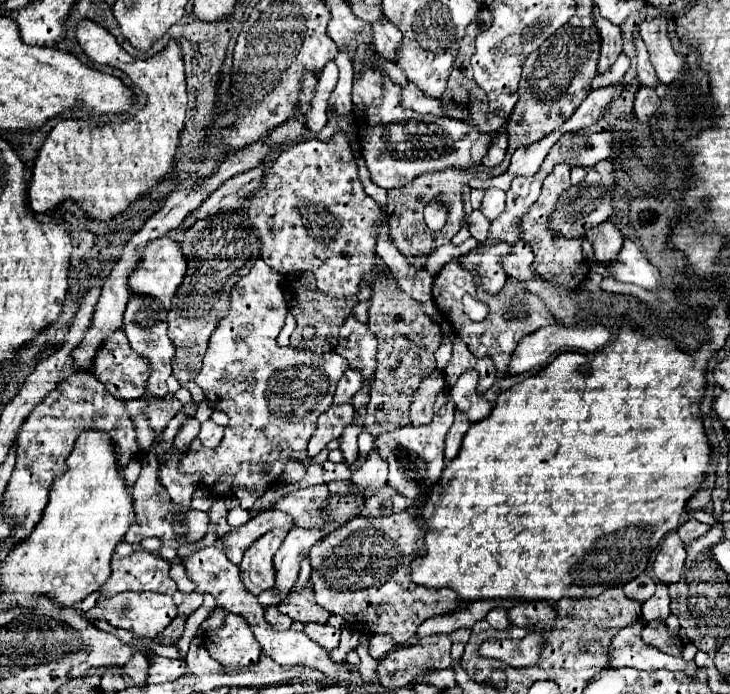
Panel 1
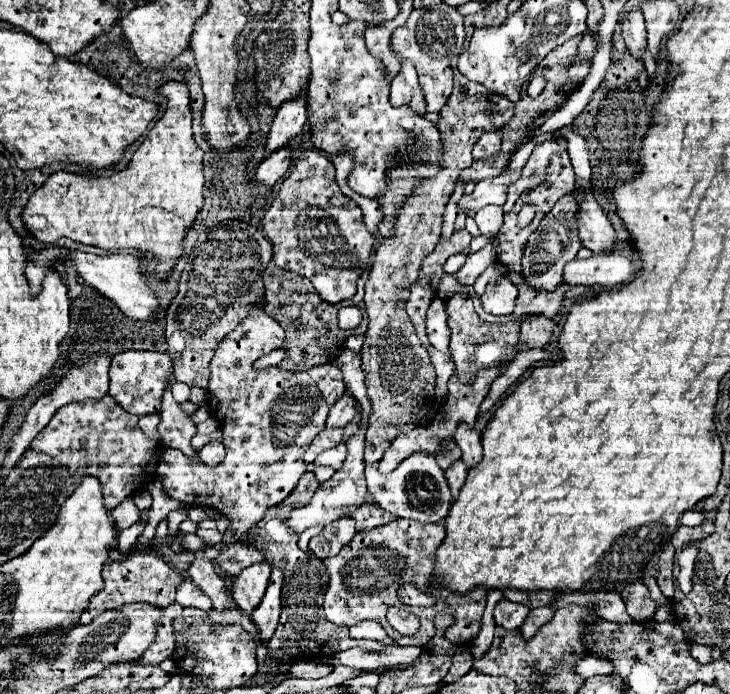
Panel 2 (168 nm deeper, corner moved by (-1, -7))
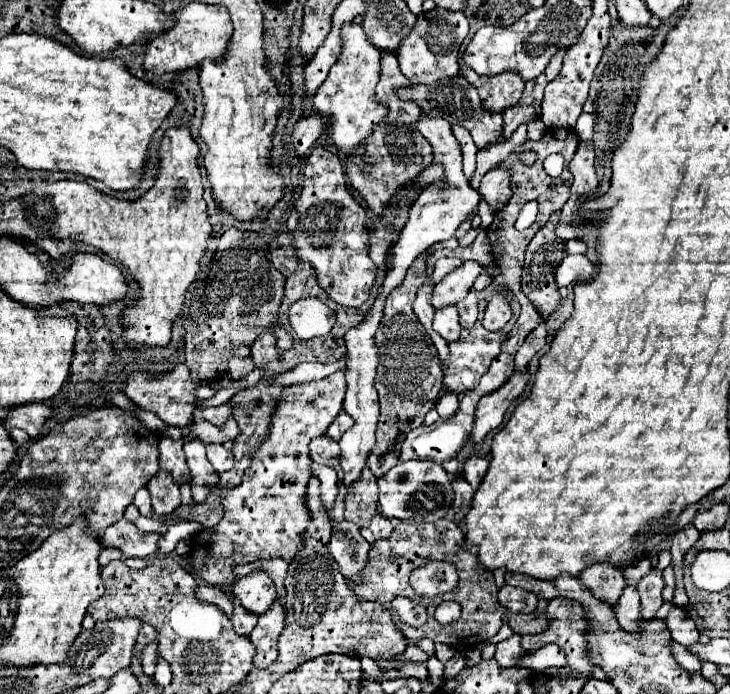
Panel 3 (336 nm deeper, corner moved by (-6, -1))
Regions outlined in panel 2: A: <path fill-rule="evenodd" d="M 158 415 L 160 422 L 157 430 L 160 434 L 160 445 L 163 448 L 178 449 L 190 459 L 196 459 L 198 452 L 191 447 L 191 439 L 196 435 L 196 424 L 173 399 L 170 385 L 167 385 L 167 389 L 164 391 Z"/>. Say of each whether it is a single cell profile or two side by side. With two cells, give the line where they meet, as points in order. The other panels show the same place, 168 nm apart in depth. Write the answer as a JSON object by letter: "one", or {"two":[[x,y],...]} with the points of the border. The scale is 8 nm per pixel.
{"A":"one"}

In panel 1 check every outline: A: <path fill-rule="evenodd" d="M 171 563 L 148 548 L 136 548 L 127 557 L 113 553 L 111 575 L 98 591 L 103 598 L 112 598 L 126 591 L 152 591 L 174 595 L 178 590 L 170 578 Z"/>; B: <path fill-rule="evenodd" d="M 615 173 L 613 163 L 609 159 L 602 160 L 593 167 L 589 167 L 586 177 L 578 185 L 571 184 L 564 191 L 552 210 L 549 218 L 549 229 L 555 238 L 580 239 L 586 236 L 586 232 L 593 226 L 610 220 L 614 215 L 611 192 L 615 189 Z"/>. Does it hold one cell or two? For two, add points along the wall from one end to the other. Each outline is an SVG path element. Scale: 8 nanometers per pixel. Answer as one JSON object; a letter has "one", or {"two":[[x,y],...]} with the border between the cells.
{"A":"one","B":"one"}

